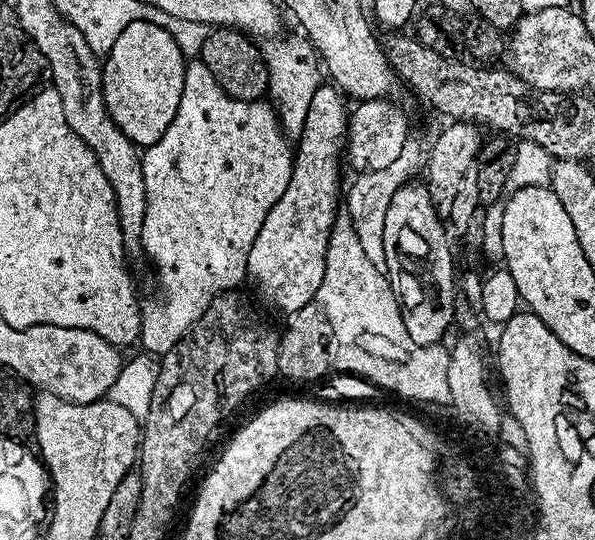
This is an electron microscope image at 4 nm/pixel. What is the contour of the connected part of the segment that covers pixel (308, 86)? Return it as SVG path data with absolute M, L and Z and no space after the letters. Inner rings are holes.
M280 37L271 40L262 47L263 58L267 61L269 72L269 102L273 107L282 126L284 135L302 135L305 116L309 116L309 104L313 101L313 94L321 85L321 59L315 53L315 47L307 41L306 37L299 38Z

